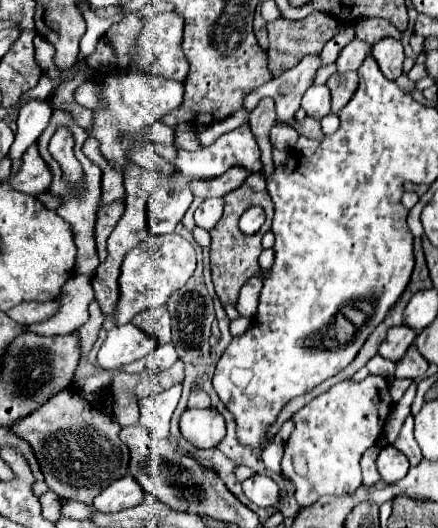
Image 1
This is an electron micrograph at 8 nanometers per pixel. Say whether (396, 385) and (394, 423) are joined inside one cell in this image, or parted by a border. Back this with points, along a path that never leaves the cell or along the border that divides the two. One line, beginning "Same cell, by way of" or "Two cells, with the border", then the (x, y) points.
Two cells, with the border (394, 404), (400, 401), (400, 399), (403, 397), (407, 389), (414, 381)

